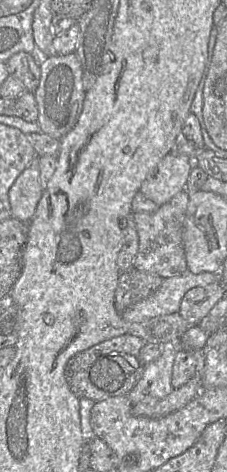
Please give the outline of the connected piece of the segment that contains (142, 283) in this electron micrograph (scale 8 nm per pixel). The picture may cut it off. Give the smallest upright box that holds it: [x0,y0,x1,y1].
[115,269,164,313]

